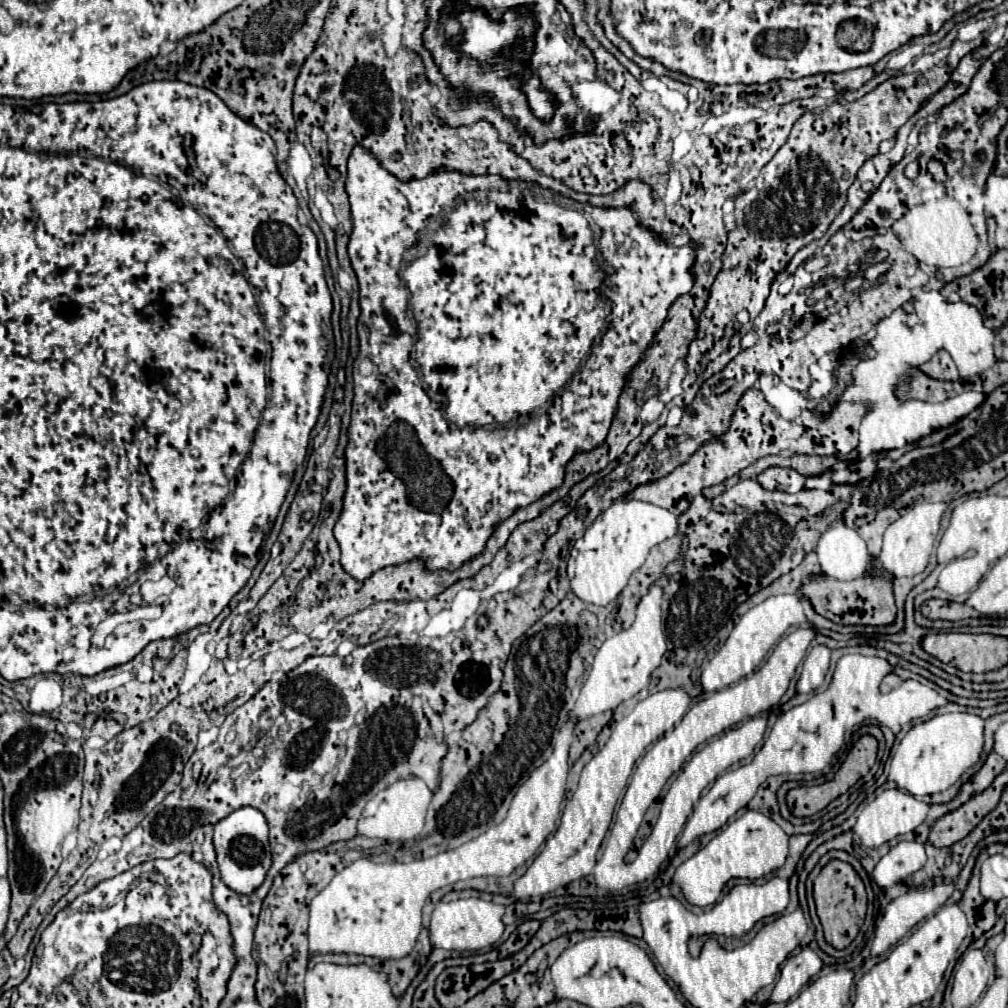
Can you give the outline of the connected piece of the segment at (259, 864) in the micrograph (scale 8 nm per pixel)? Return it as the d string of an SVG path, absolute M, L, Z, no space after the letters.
M251 806L239 808L227 818L223 818L221 822L217 822L215 832L213 832L213 844L217 850L217 864L221 870L221 880L231 890L239 894L249 894L263 884L273 864L273 854L269 846L267 820L257 808L251 808Z

